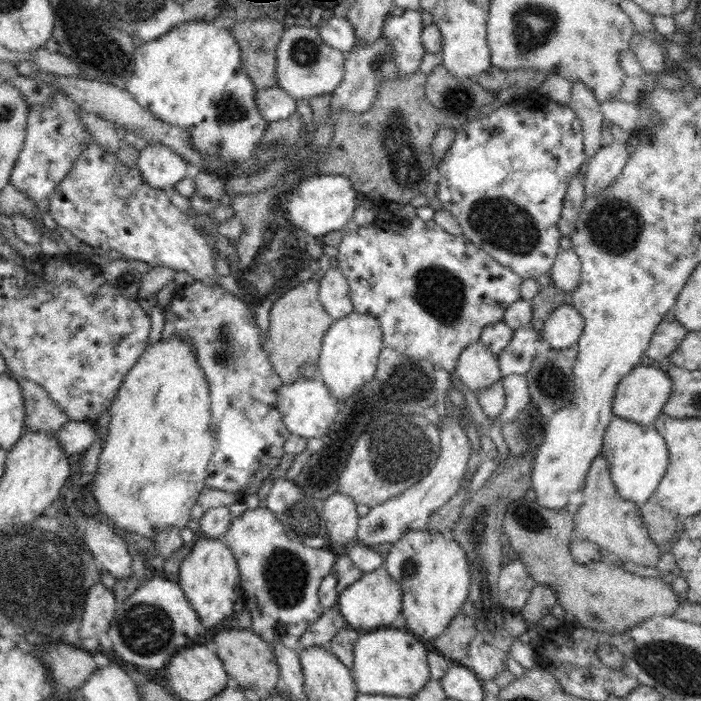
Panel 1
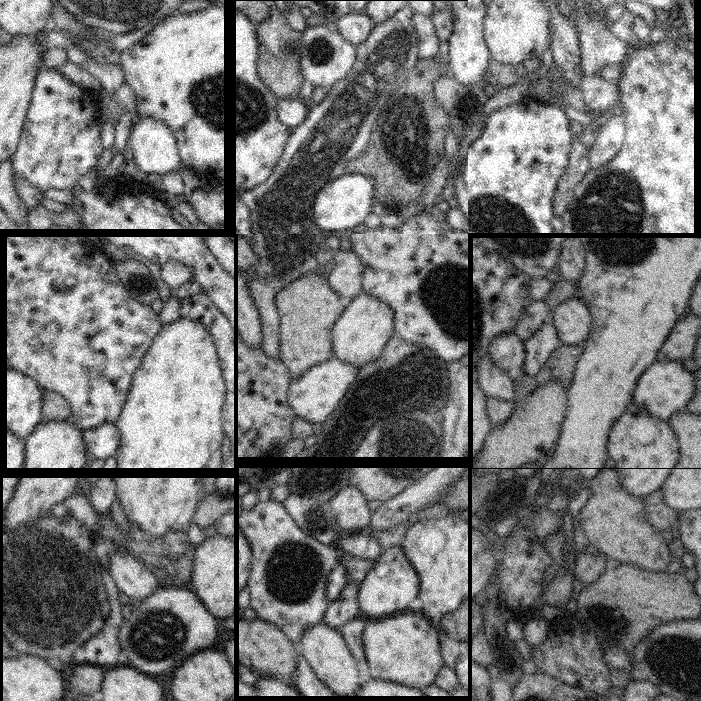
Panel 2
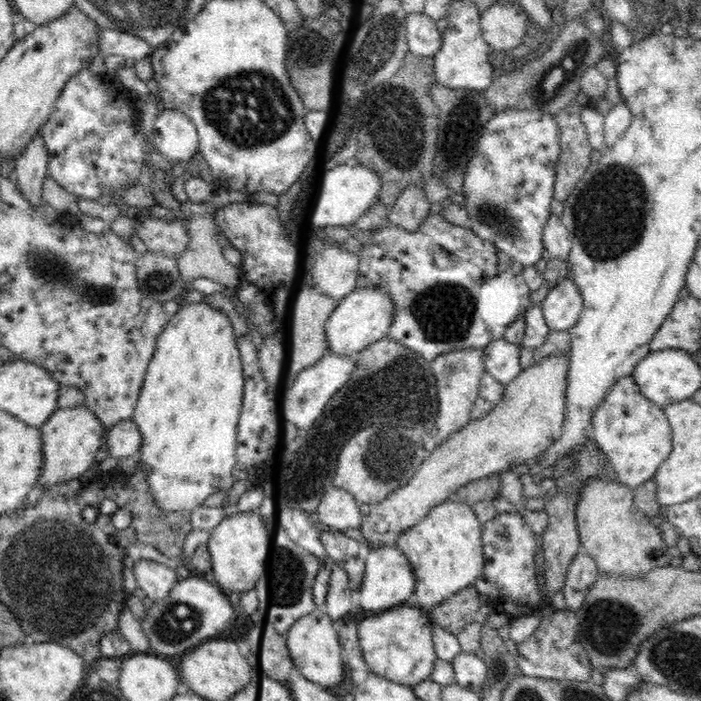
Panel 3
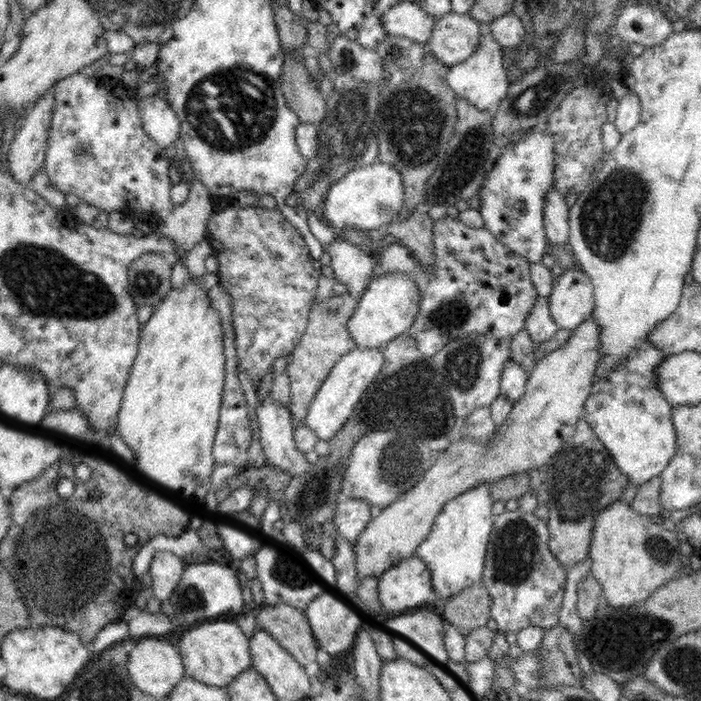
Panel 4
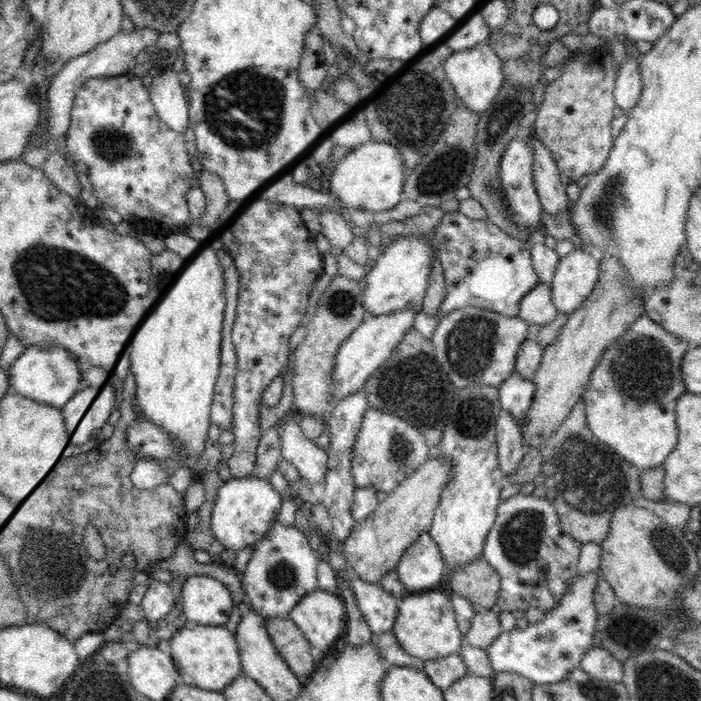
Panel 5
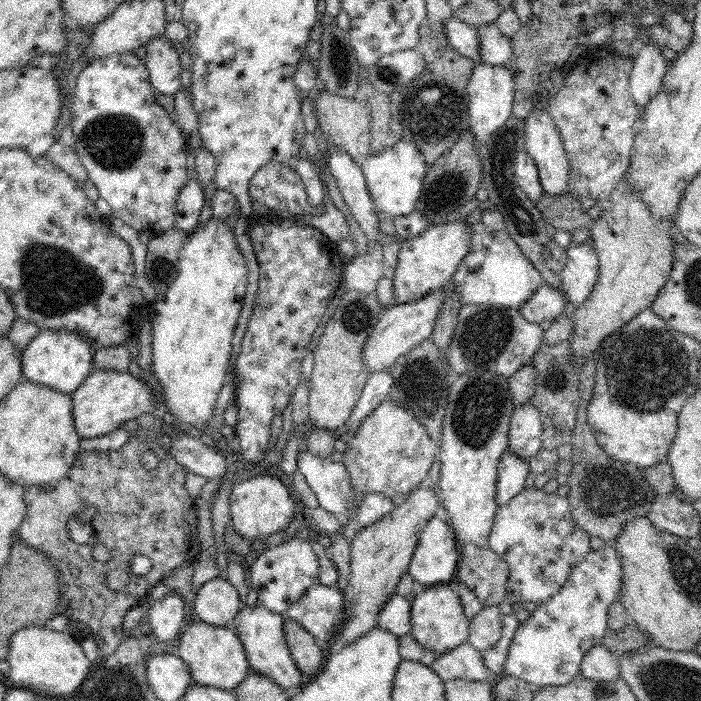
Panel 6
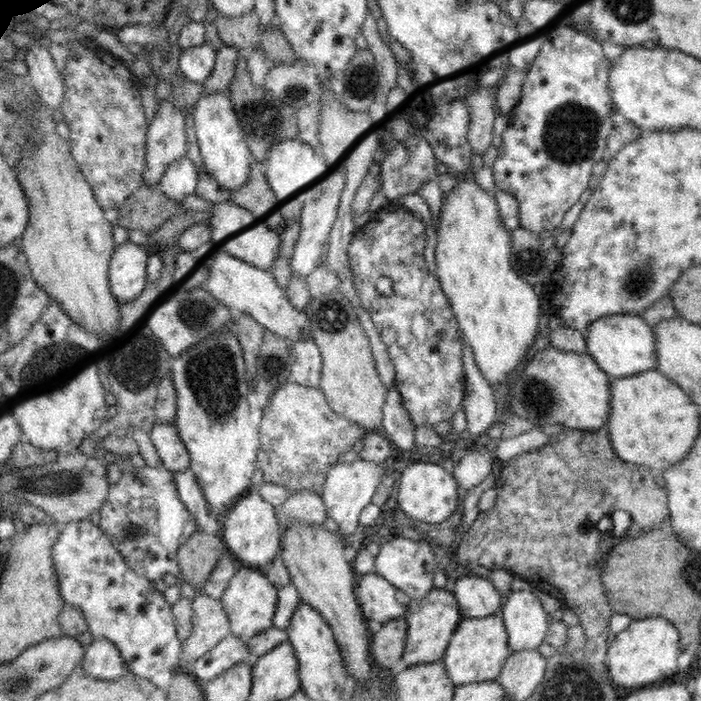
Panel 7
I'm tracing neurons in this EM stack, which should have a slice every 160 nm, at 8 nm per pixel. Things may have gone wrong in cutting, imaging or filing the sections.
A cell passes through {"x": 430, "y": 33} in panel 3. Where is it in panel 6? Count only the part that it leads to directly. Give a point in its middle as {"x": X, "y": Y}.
{"x": 495, "y": 49}

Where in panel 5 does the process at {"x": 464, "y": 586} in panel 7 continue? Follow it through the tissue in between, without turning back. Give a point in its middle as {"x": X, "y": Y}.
{"x": 205, "y": 601}

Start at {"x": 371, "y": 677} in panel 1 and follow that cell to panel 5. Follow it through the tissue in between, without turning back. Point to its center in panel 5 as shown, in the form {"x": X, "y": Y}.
{"x": 426, "y": 627}

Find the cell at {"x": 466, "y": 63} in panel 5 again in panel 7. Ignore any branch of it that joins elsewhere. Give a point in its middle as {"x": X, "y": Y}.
{"x": 217, "y": 133}

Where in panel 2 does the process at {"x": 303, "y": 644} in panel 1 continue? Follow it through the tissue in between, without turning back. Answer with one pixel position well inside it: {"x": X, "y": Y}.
{"x": 346, "y": 607}

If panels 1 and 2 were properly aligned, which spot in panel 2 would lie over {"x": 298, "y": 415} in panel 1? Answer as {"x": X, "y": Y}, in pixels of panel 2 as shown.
{"x": 302, "y": 405}

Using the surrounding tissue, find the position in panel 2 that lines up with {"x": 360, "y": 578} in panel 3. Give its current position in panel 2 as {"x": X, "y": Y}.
{"x": 375, "y": 574}

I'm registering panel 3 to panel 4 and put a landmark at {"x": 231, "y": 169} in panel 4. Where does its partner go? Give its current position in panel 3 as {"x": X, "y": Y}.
{"x": 251, "y": 166}

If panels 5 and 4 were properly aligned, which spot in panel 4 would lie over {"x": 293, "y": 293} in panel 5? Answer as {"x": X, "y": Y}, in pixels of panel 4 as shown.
{"x": 298, "y": 309}

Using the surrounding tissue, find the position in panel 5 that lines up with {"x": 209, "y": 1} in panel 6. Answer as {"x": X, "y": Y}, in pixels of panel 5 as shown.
{"x": 215, "y": 7}

